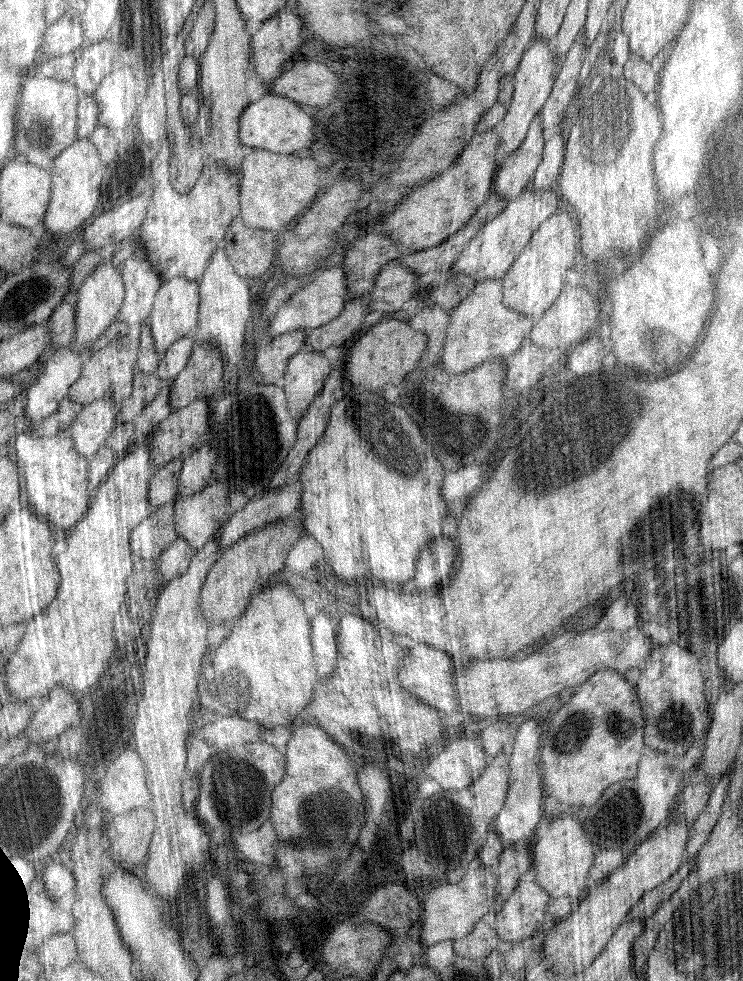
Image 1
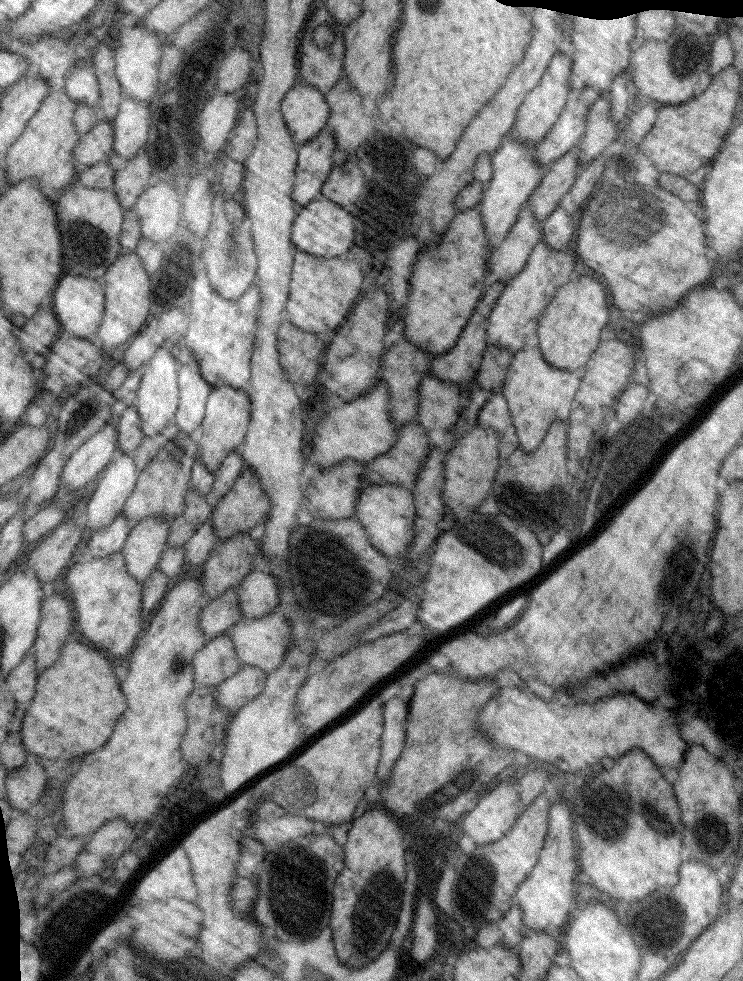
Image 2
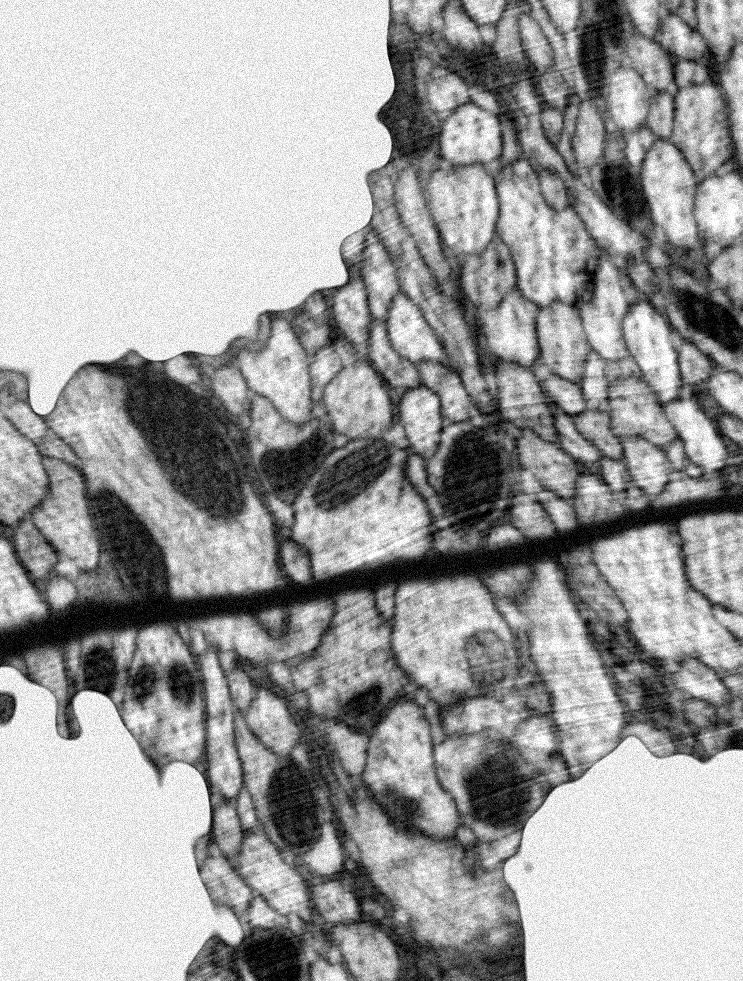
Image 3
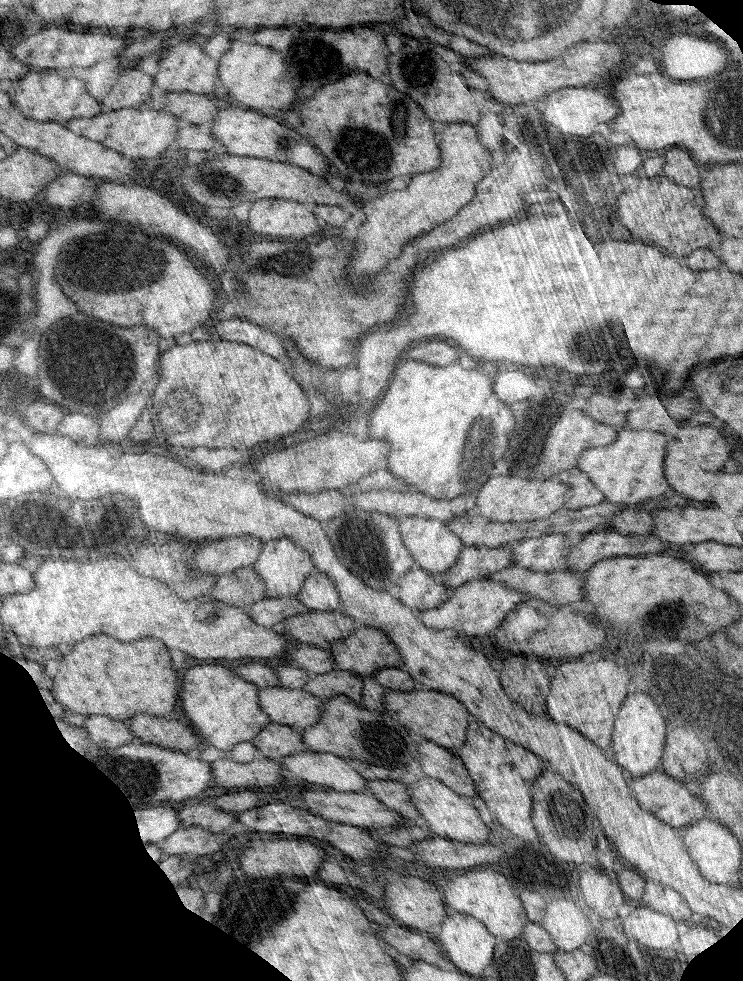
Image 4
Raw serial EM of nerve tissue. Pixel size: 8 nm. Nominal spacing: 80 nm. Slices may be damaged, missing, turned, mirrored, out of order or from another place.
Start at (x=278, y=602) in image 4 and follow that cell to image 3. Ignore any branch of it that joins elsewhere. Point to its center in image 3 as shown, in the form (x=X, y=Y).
(x=558, y=509)

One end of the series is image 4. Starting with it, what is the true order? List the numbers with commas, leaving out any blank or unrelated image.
4, 2, 1, 3

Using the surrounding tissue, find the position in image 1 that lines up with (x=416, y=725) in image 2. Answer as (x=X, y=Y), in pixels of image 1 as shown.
(x=347, y=665)

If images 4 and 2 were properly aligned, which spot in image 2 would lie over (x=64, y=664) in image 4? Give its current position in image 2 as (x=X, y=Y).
(x=57, y=758)

